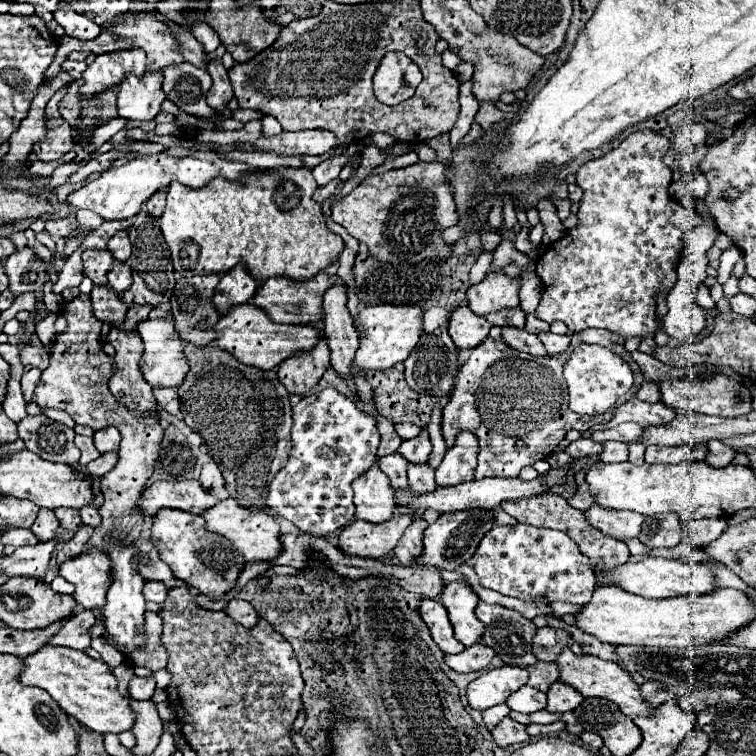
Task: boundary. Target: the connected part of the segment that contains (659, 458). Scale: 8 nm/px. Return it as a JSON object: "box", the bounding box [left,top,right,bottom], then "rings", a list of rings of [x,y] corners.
{"box":[647,443,707,463],"rings":[[[705,443],[697,445],[679,445],[679,447],[647,447],[647,463],[681,463],[681,461],[703,461],[707,453]]]}

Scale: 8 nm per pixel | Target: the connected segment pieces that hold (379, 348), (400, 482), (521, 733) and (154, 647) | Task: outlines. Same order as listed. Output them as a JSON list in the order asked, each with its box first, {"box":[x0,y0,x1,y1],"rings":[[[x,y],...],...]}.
[{"box":[351,305,423,371],"rings":[[[375,305],[361,309],[355,317],[355,329],[359,335],[359,349],[355,351],[355,359],[351,363],[353,371],[383,371],[407,359],[411,349],[417,345],[421,329],[423,311],[419,307],[395,307],[395,305]]]},{"box":[379,453,407,487],"rings":[[[391,453],[379,459],[379,467],[381,471],[391,479],[393,487],[407,487],[407,459],[403,459],[401,453]]]},{"box":[493,717,529,747],"rings":[[[505,717],[493,731],[493,739],[499,747],[507,747],[507,745],[513,745],[513,743],[529,743],[529,735],[525,731],[527,727],[513,721],[511,717]]]},{"box":[127,613,167,671],"rings":[[[145,613],[145,645],[131,651],[127,661],[135,661],[137,667],[159,671],[167,663],[167,651],[161,645],[161,617],[157,613]]]}]

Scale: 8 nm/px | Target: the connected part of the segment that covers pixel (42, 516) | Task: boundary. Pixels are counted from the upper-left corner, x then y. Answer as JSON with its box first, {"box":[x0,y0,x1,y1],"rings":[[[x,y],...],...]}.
{"box":[31,509,59,541],"rings":[[[41,509],[37,513],[37,519],[35,519],[31,531],[35,533],[35,537],[39,541],[51,541],[57,535],[57,527],[59,527],[59,521],[53,515],[53,511],[51,509]]]}

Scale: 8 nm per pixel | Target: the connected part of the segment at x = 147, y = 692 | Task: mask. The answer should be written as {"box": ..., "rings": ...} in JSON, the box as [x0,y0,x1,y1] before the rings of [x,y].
{"box":[129,677,155,699],"rings":[[[133,677],[129,683],[129,693],[133,699],[151,699],[153,691],[155,691],[153,677]]]}

